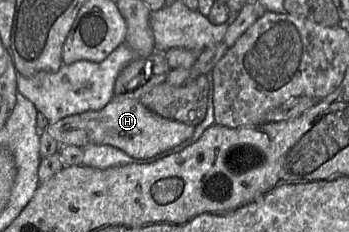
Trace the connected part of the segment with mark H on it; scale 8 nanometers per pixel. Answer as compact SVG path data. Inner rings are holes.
M114 96L100 110L86 111L49 123L46 131L60 145L85 147L89 144L116 147L127 155L144 159L155 156L190 138L194 127L163 118L128 96Z

